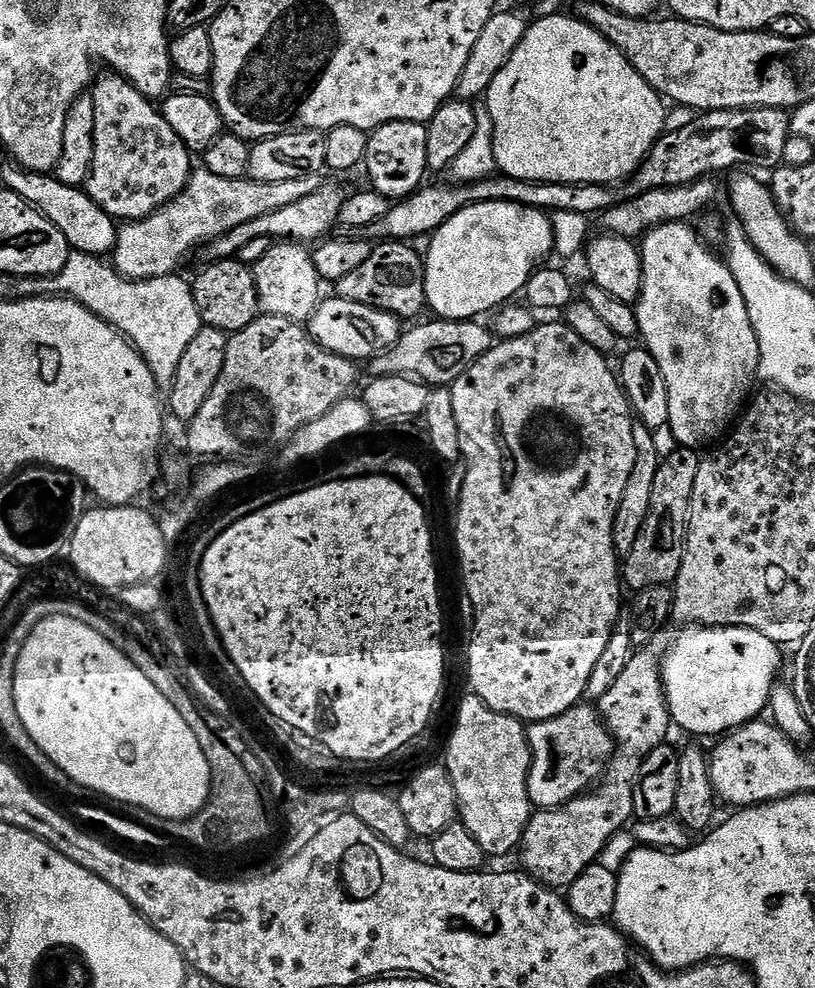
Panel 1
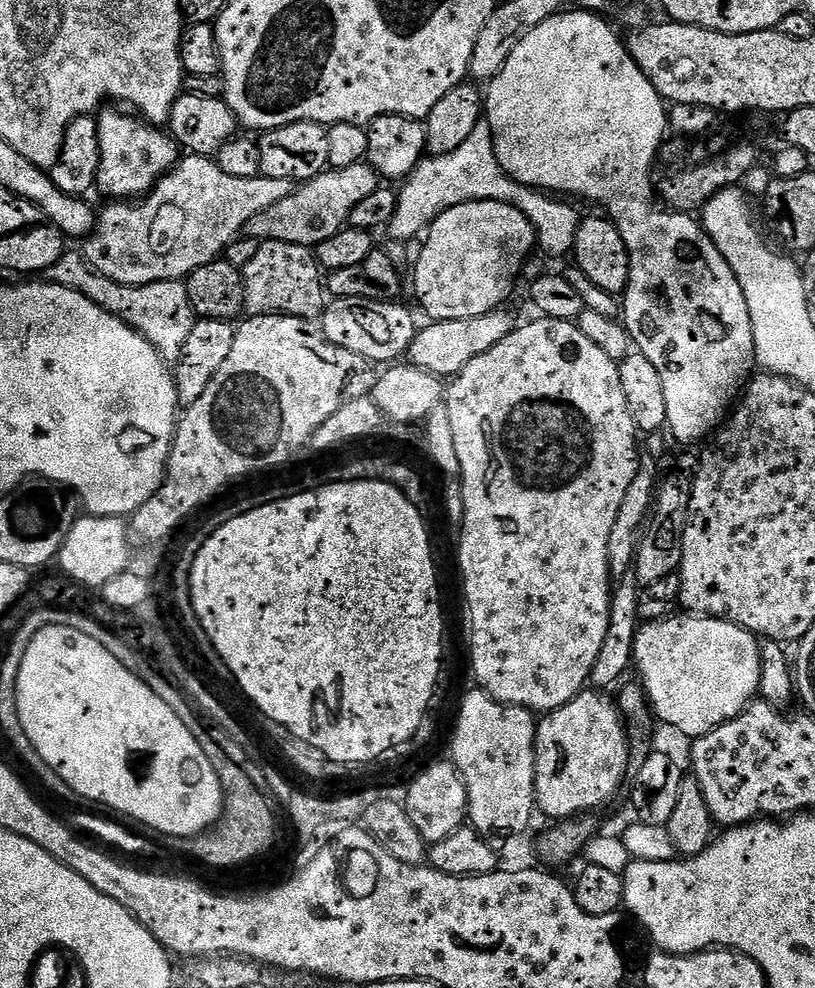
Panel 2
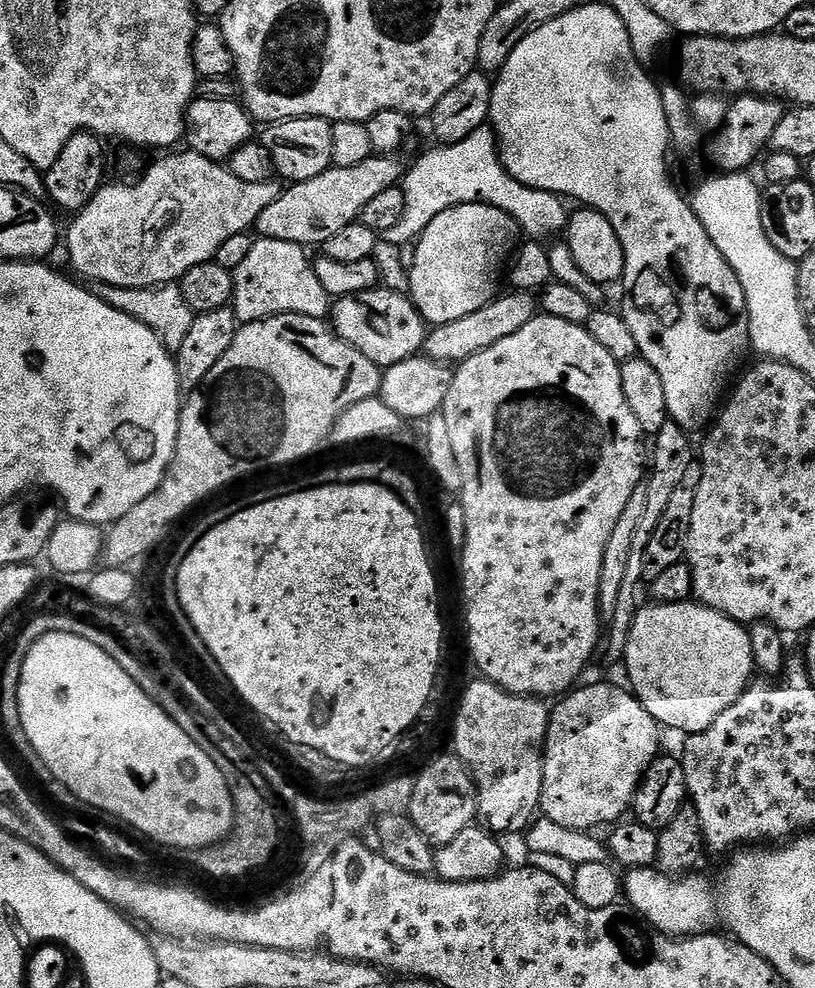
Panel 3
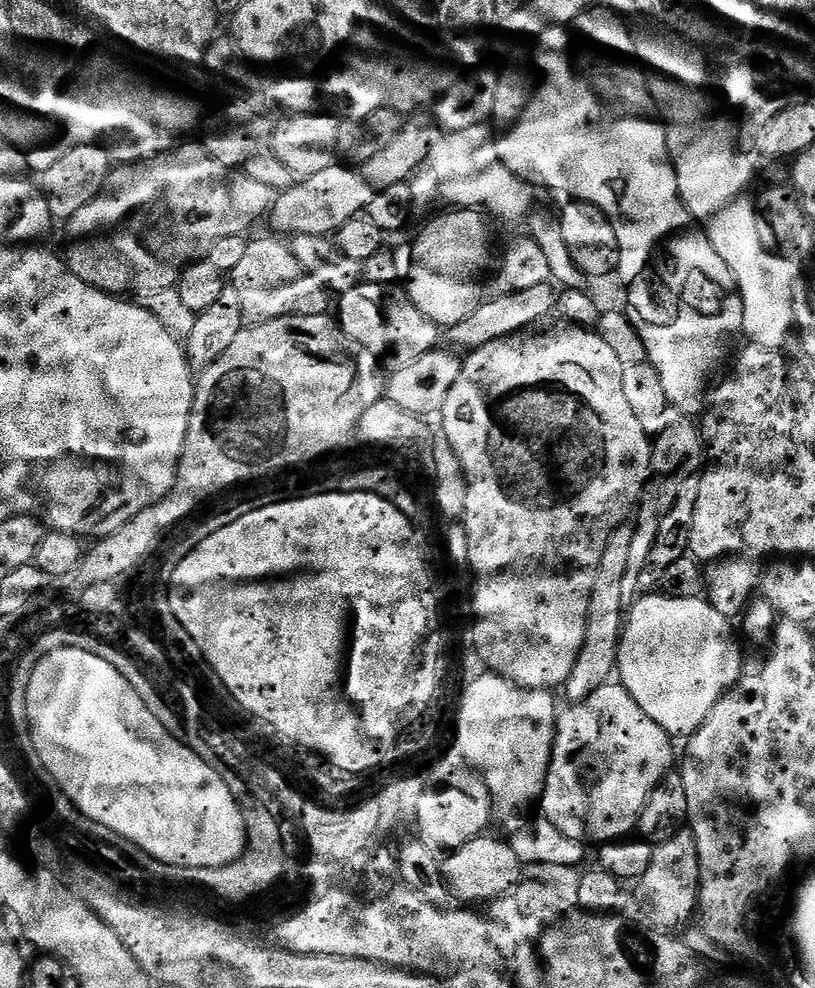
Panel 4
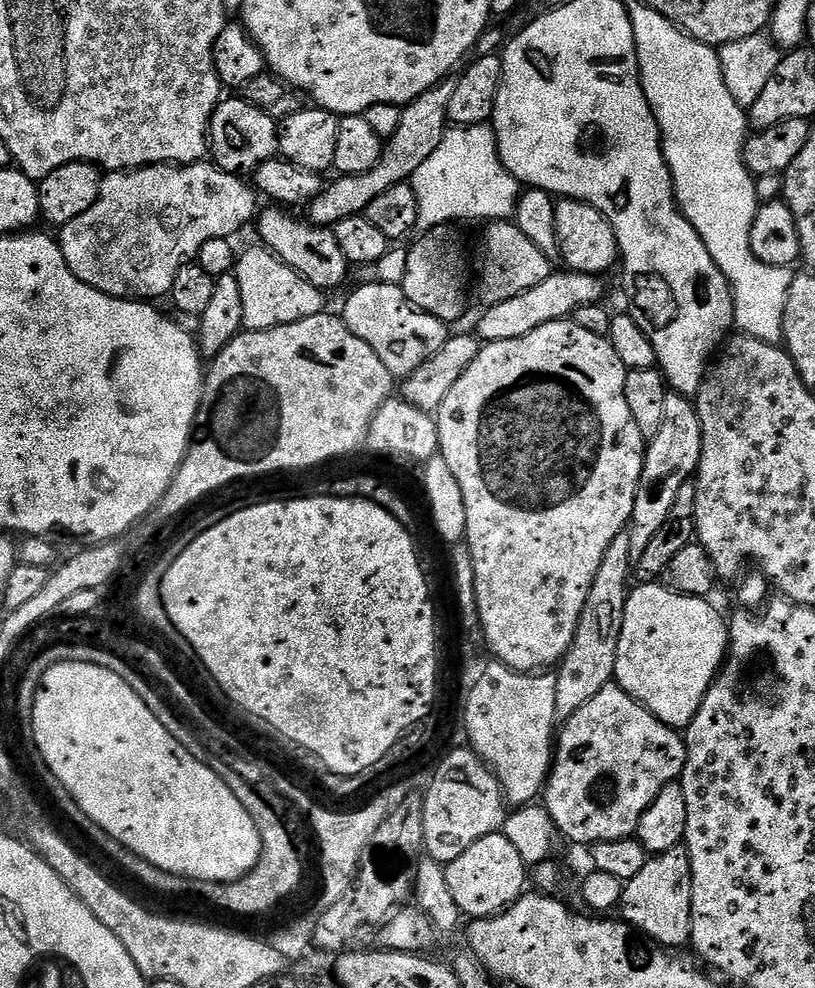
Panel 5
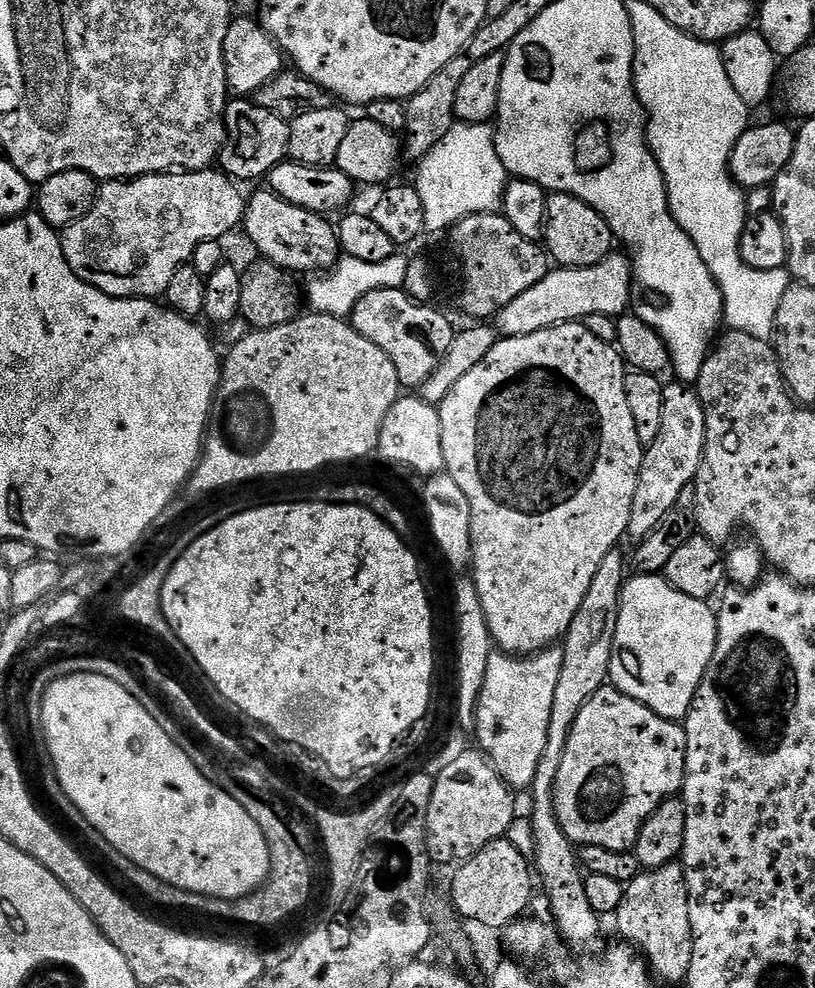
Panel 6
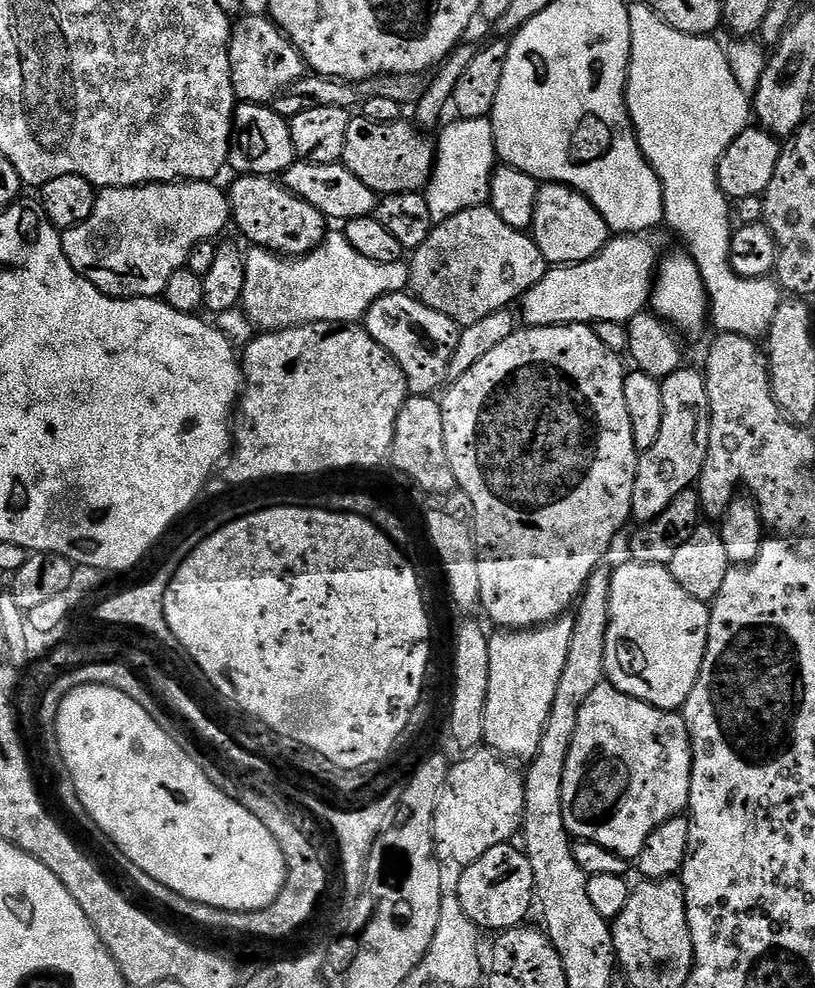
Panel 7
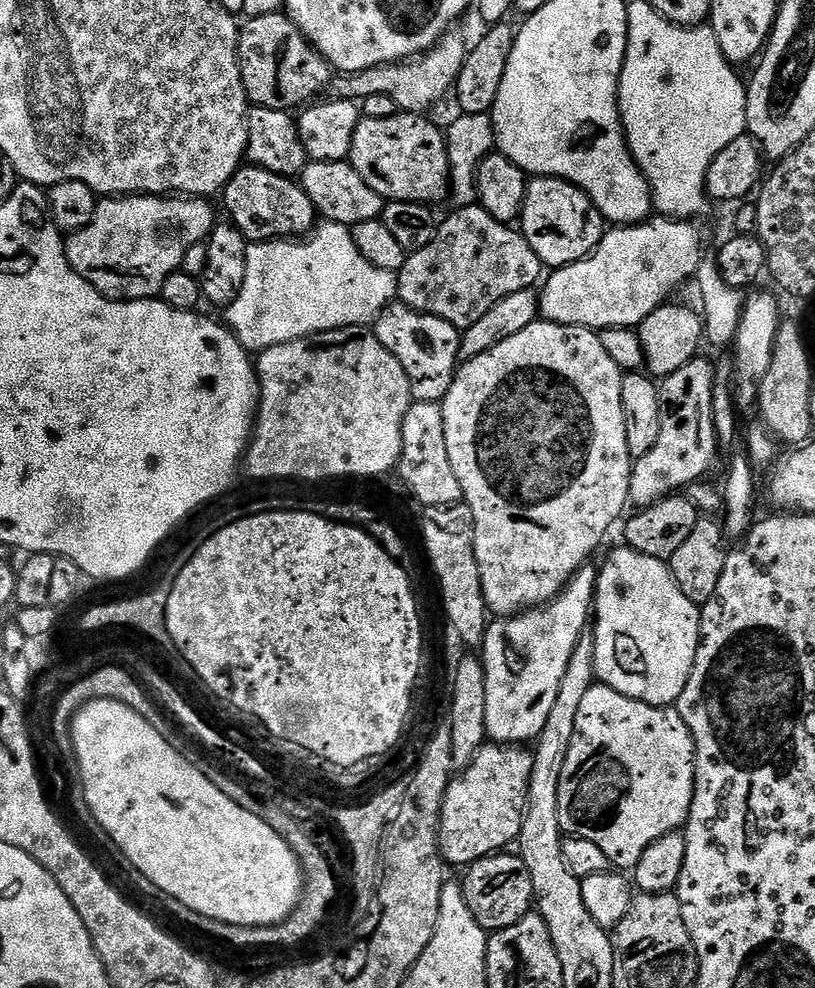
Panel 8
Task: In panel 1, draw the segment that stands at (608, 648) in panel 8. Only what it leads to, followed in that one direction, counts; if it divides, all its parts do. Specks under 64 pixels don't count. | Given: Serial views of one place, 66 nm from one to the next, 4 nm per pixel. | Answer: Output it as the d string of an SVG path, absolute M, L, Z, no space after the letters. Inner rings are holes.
M688 626L662 656L660 673L664 679L664 697L673 725L696 736L723 737L757 719L767 709L772 685L780 672L781 645L775 644L766 634L749 628L709 628Z

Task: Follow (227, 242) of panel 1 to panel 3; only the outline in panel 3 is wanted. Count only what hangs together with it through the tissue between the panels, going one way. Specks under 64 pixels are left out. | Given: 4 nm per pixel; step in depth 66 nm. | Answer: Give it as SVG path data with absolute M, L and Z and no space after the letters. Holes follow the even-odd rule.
M373 154L366 162L358 162L358 166L333 166L318 174L318 178L289 183L288 188L285 187L280 196L274 198L274 202L270 202L270 206L266 206L262 214L258 214L255 235L303 246L323 246L344 227L357 223L363 208L377 194L382 194L382 190L390 190L401 183L406 168L396 159L392 154Z

